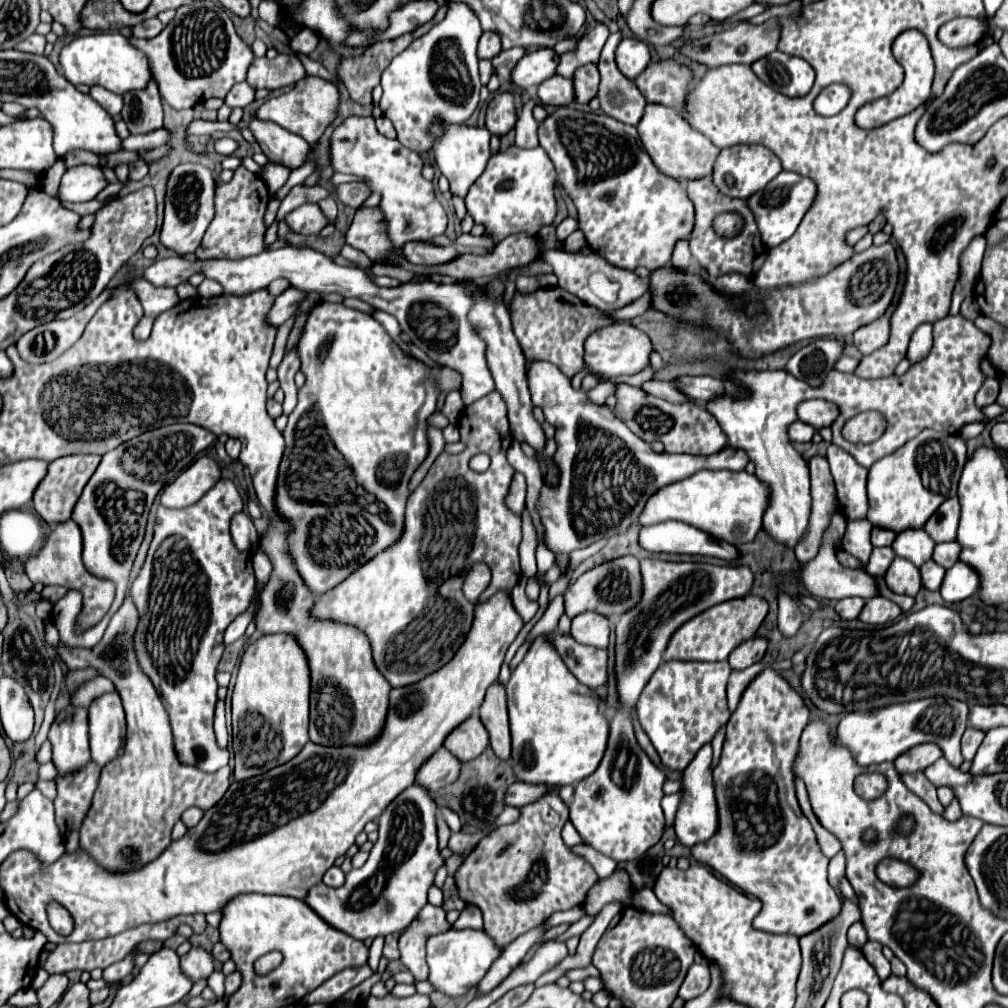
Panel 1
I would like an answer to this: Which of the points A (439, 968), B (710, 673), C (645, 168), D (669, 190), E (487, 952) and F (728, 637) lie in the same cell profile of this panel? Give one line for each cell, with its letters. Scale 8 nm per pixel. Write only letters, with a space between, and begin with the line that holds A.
A E
B
C D
F

